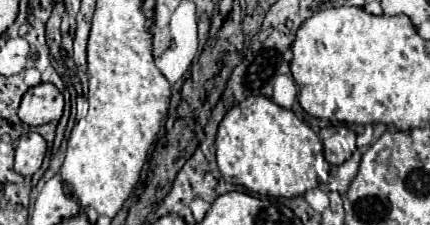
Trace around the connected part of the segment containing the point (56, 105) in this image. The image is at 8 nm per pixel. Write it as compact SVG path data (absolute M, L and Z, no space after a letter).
M39 84L23 94L19 118L29 126L57 122L63 114L63 94L53 84Z

